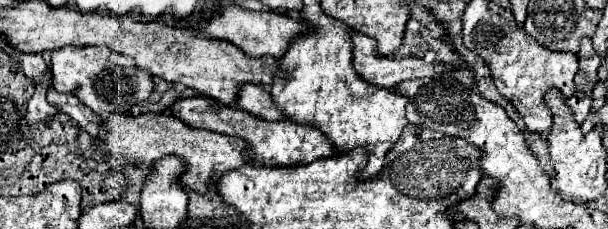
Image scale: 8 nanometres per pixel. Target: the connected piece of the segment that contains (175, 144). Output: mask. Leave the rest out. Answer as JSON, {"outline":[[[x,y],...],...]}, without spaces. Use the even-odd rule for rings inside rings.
{"outline":[[[111,114],[103,122],[105,138],[99,138],[99,148],[105,154],[121,154],[131,164],[145,164],[151,168],[151,164],[165,154],[175,154],[187,162],[187,170],[181,176],[181,184],[191,190],[207,192],[217,184],[217,180],[233,170],[241,168],[243,164],[251,164],[253,160],[245,156],[245,142],[237,136],[225,136],[209,130],[197,130],[183,124],[179,118],[165,116],[165,114],[141,114],[137,118],[131,116],[117,116]]]}

